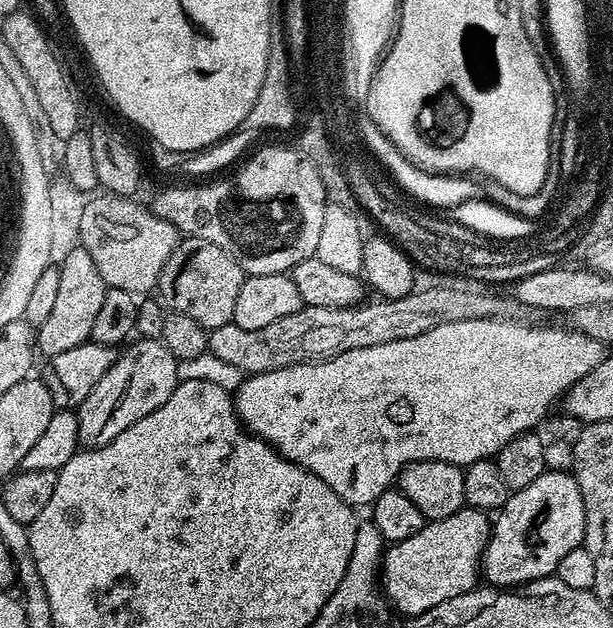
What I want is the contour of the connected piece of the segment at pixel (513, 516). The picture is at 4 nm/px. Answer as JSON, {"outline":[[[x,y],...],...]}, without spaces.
{"outline":[[[546,469],[528,488],[515,490],[510,498],[497,511],[492,522],[492,533],[485,552],[482,553],[481,573],[491,587],[517,588],[527,582],[557,575],[561,558],[572,548],[583,545],[584,536],[584,500],[580,500],[580,488],[573,473]]]}

